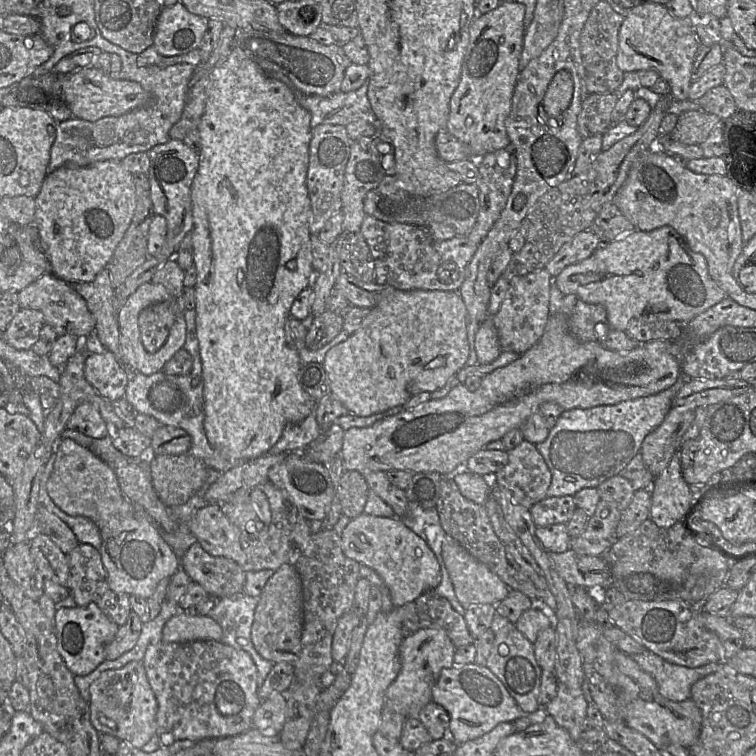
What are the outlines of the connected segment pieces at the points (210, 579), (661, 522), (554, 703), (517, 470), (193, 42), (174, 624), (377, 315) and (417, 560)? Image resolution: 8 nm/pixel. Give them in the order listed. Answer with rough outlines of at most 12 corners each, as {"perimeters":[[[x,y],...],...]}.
{"perimeters":[[[198,542],[180,568],[210,598],[243,591],[245,569]],[[679,451],[651,486],[649,519],[678,523],[691,502]],[[559,684],[544,709],[580,743],[588,702]],[[525,439],[490,477],[531,509],[547,497],[552,474]],[[162,7],[153,45],[172,57],[198,49],[207,18]],[[180,610],[163,628],[163,641],[185,643],[222,638],[209,616]],[[394,290],[326,353],[366,417],[441,389],[468,360],[458,291]],[[362,513],[341,533],[394,607],[441,581],[433,551],[397,517]]]}

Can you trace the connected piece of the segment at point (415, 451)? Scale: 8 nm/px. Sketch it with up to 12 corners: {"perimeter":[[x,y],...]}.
{"perimeter":[[674,341],[537,344],[444,398],[346,430],[343,472],[452,476],[545,402],[589,409],[682,375]]}

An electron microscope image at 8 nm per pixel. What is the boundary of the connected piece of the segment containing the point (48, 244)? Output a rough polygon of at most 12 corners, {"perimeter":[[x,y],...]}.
{"perimeter":[[117,160],[60,167],[34,199],[50,271],[107,268],[136,208]]}

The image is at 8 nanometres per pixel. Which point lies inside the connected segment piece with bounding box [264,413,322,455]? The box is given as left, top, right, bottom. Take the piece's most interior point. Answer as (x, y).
(296, 437)

